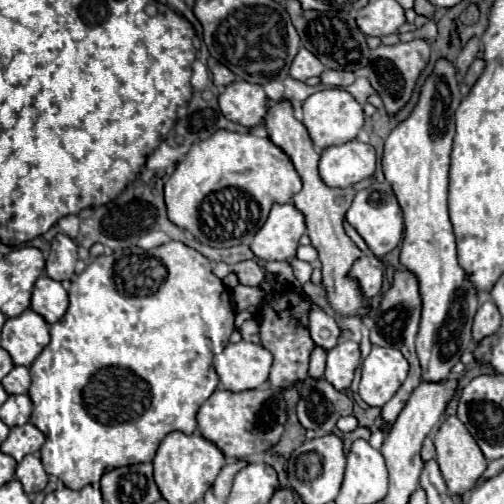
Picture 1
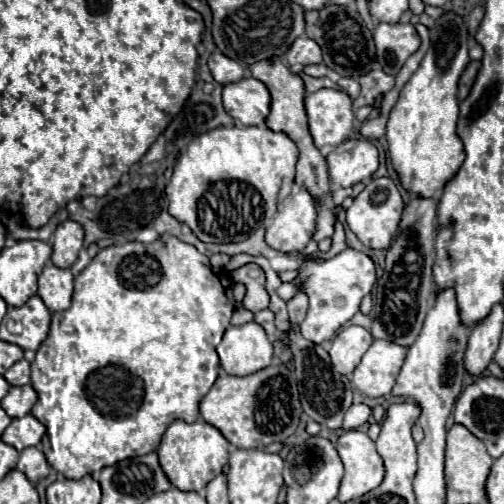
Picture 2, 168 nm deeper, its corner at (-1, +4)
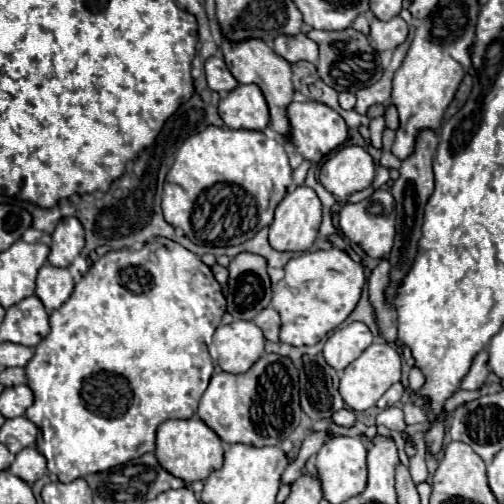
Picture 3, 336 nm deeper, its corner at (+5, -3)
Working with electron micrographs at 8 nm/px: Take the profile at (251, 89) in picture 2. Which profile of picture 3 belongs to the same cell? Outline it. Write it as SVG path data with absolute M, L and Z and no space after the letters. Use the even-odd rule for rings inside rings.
M257 84L237 86L219 102L219 116L229 128L265 130L269 126L269 110Z

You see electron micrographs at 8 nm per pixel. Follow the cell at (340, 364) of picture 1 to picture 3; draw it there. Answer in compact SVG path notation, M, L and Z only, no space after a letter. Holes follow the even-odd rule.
M353 322L349 326L343 326L335 330L325 346L323 346L323 356L333 366L337 372L343 372L359 354L373 342L373 336L369 328L361 322Z

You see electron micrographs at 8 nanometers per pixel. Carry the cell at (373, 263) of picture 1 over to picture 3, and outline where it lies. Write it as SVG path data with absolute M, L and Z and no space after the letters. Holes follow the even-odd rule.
M329 248L291 258L285 266L285 278L273 286L271 300L281 316L281 344L313 346L323 340L353 312L363 286L363 266L351 260L343 250Z

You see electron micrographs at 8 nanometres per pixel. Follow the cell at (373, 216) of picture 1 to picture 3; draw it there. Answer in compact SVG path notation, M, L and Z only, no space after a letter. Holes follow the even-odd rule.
M379 188L369 198L357 204L347 204L339 212L339 226L343 234L361 246L361 250L371 258L383 258L393 246L395 236L395 220L393 220L393 196L389 190Z

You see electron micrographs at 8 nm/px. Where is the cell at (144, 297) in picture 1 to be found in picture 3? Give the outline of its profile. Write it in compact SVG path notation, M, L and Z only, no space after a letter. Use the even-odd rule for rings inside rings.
M155 238L155 240L147 242L141 250L111 250L105 256L101 256L97 262L93 262L91 268L83 274L83 278L75 284L69 300L49 316L51 332L45 336L45 340L41 340L37 344L33 358L25 366L27 386L35 394L35 402L27 408L25 416L39 428L35 446L47 458L49 472L53 476L57 476L57 480L61 480L61 482L73 482L77 478L85 478L87 474L105 472L117 464L125 464L137 456L153 452L155 450L155 432L161 422L171 420L171 418L189 420L197 412L197 404L213 376L215 368L213 368L211 356L207 352L207 342L211 342L213 332L221 324L221 318L225 312L227 312L227 304L225 304L221 286L215 280L211 268L205 266L197 254L189 252L187 248L183 248L181 244L177 244L169 238Z

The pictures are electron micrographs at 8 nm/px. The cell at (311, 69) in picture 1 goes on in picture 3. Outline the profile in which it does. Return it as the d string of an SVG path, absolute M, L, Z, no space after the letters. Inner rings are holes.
M303 32L297 36L279 36L273 44L273 50L285 58L289 64L297 64L301 60L315 64L317 62L317 44L309 40Z

